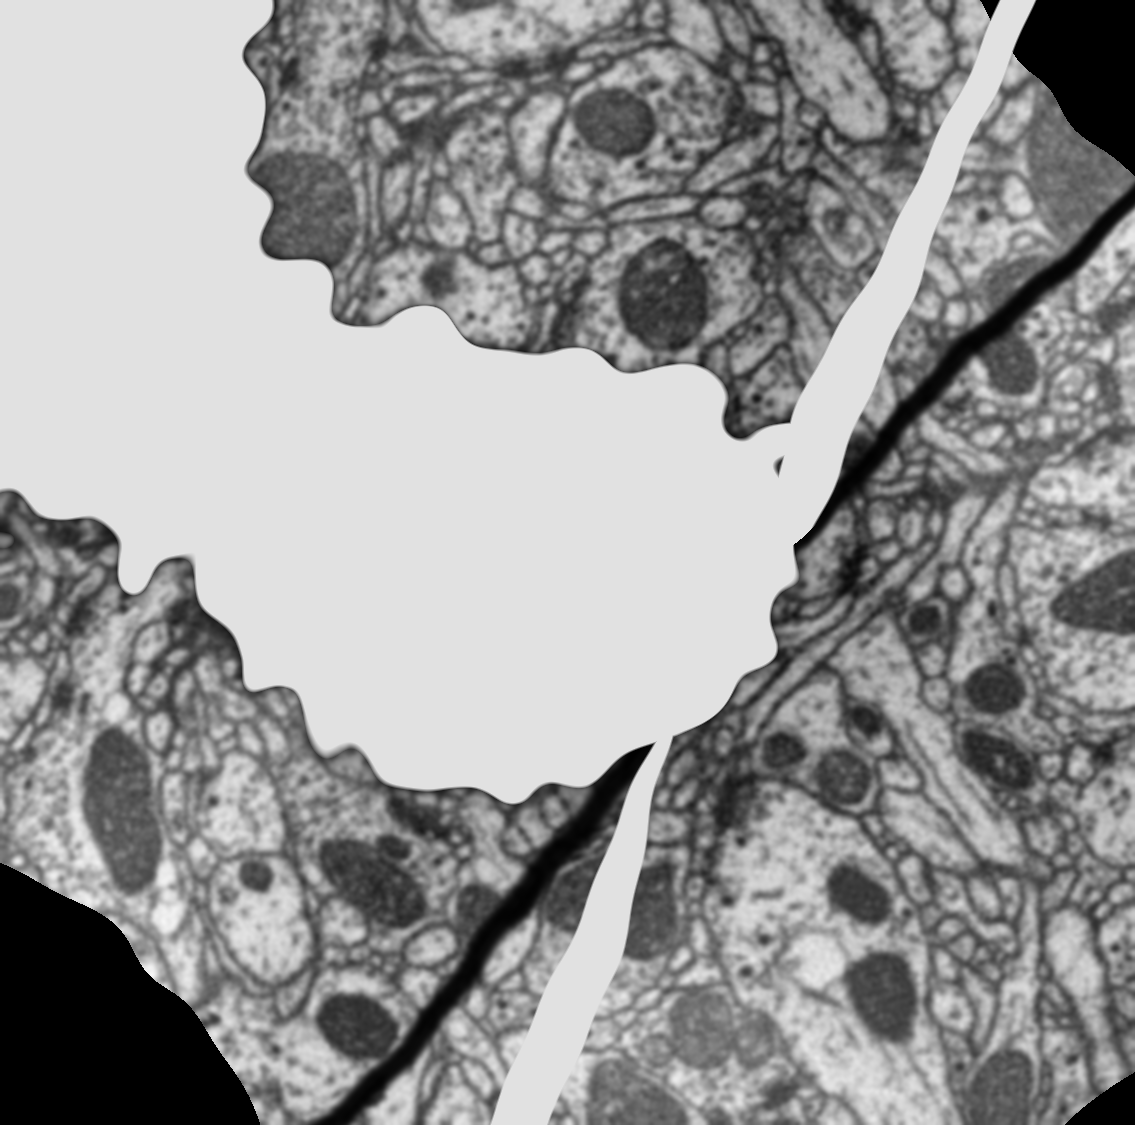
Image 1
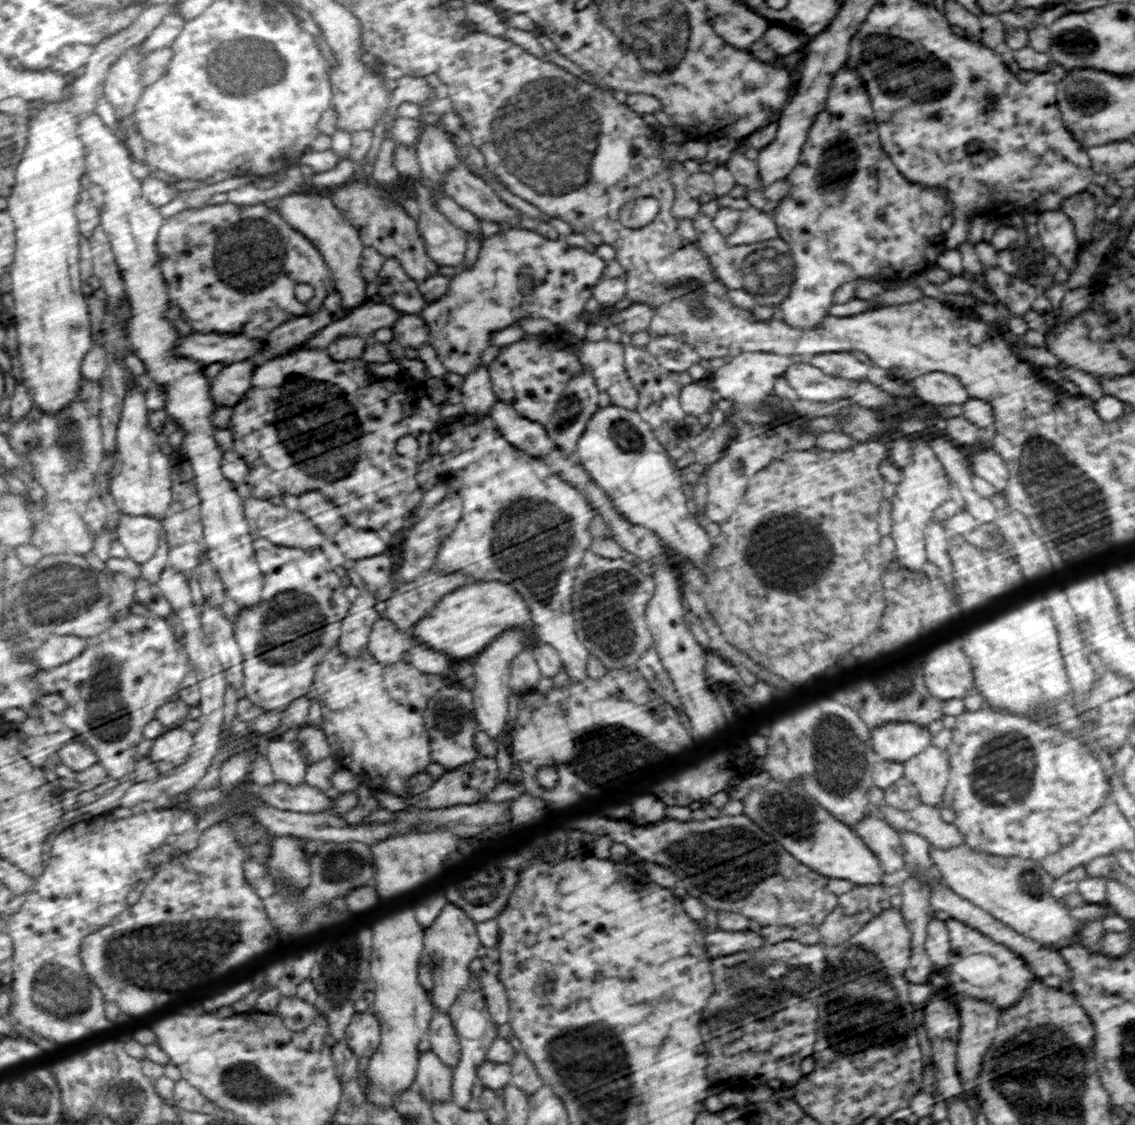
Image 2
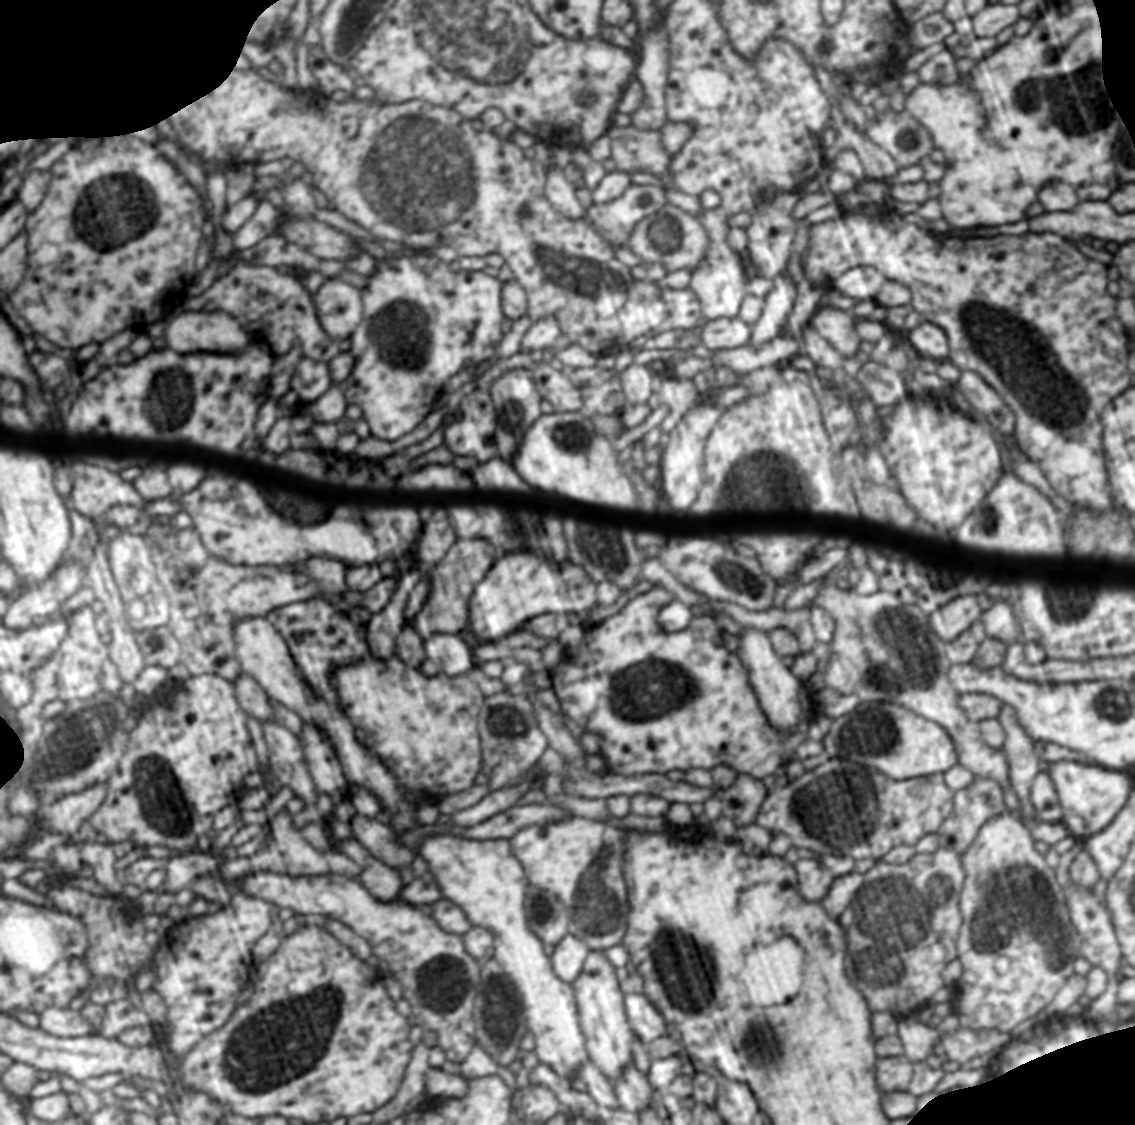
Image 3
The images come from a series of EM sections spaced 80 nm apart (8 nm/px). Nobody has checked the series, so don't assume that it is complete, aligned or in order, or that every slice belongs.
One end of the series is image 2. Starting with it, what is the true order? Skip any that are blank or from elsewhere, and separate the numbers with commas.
2, 1, 3

